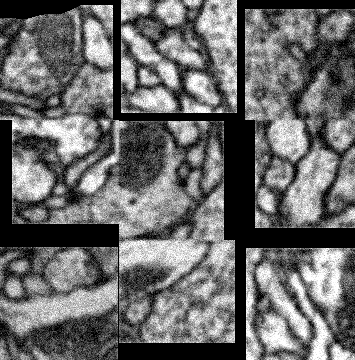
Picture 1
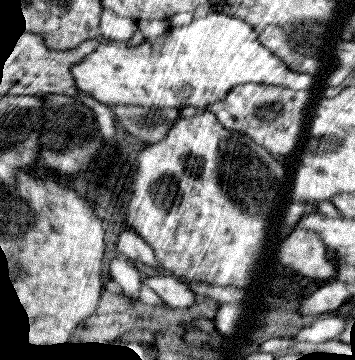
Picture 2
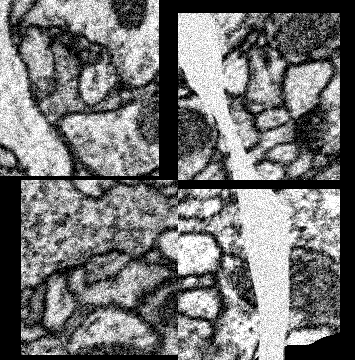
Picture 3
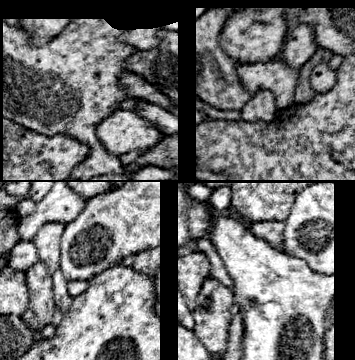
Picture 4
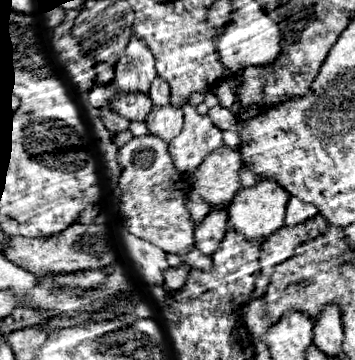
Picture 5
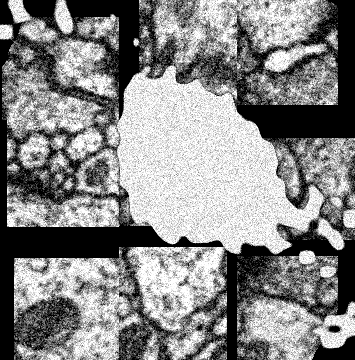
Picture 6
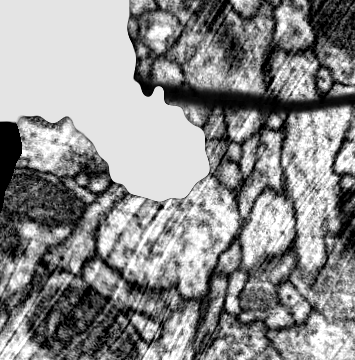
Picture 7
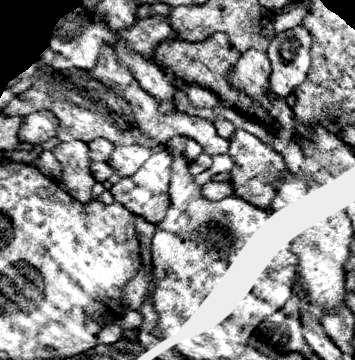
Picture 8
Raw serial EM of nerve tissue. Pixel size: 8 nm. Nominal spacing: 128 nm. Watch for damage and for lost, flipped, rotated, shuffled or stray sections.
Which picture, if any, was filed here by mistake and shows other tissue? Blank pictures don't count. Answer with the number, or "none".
2

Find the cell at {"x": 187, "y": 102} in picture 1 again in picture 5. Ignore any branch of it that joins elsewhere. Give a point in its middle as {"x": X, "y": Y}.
{"x": 218, "y": 177}

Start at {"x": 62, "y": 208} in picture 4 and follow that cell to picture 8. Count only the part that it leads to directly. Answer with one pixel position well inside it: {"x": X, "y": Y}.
{"x": 201, "y": 165}

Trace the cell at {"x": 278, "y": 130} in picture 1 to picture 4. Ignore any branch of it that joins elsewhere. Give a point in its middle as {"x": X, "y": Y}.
{"x": 122, "y": 131}

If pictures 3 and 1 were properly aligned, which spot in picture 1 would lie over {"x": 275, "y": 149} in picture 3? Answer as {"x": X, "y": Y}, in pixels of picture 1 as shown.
{"x": 178, "y": 77}

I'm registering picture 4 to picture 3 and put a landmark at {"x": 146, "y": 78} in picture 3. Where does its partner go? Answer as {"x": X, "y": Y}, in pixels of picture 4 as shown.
{"x": 107, "y": 283}

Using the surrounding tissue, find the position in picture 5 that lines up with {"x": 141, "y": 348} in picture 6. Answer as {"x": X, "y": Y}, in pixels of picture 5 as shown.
{"x": 77, "y": 256}

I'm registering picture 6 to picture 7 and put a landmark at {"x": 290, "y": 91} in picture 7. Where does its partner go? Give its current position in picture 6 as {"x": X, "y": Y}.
{"x": 114, "y": 81}

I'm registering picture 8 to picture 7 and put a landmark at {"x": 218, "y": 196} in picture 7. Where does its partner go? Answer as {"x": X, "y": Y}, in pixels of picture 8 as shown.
{"x": 221, "y": 208}

